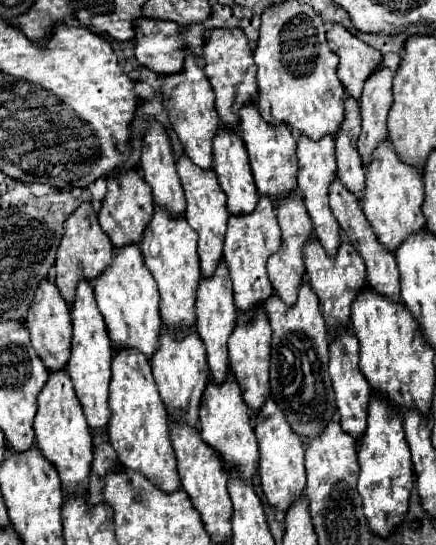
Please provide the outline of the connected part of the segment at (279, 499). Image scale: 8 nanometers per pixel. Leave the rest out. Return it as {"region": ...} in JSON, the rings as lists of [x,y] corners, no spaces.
{"region":[[[267,399],[263,409],[255,417],[255,435],[259,441],[259,475],[261,475],[261,487],[269,501],[269,505],[275,511],[287,513],[291,503],[303,495],[305,489],[305,447],[303,441],[291,431],[285,415],[275,405],[273,399]]]}

